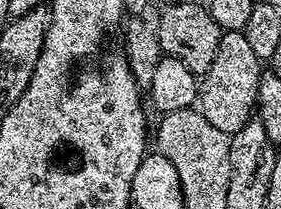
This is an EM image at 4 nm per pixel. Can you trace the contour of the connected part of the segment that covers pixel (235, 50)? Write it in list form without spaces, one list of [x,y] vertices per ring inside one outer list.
[[[223,32],[216,59],[212,59],[212,67],[201,74],[198,90],[197,108],[202,118],[216,127],[217,130],[232,135],[247,125],[256,113],[258,88],[264,72],[263,62],[252,51],[245,32]]]

